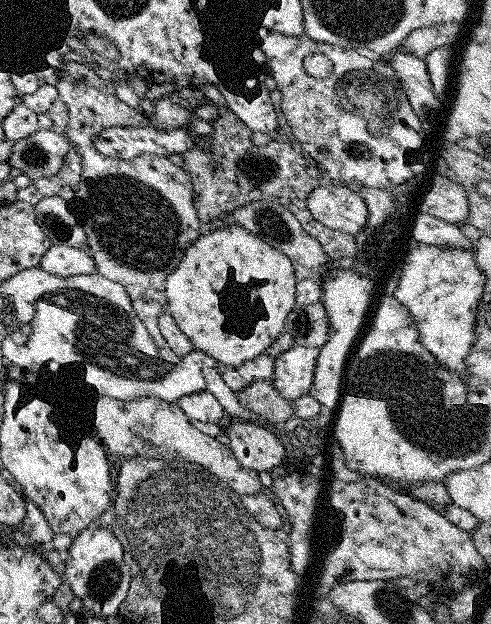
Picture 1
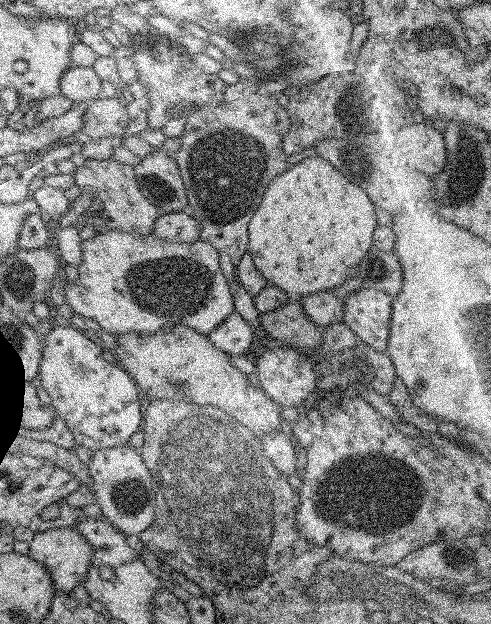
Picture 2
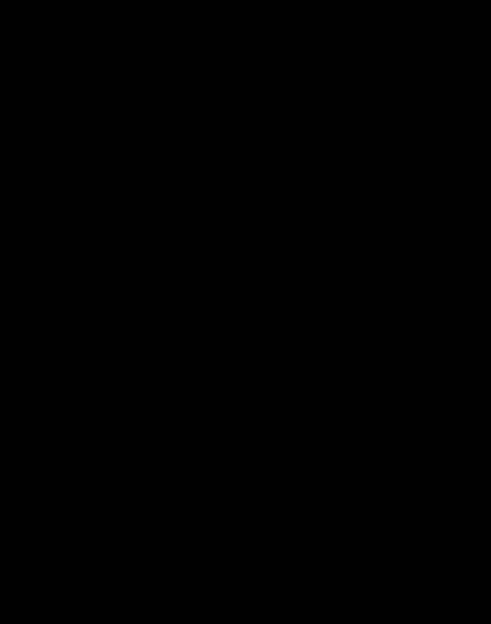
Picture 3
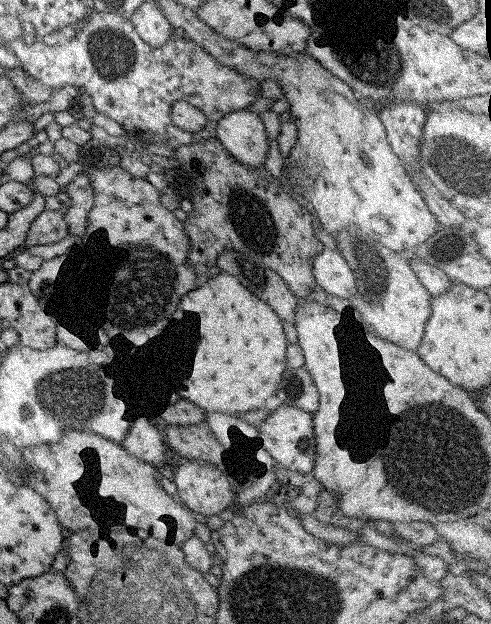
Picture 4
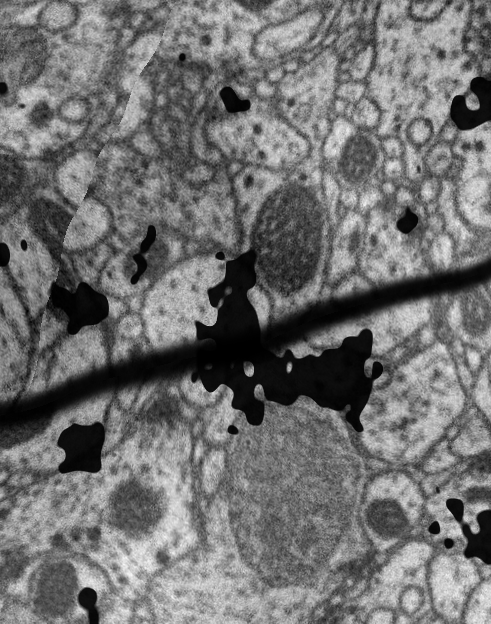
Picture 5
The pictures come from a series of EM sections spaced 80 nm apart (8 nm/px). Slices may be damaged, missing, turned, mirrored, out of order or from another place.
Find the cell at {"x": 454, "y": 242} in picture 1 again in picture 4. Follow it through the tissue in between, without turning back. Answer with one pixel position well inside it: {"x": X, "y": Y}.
{"x": 432, "y": 277}

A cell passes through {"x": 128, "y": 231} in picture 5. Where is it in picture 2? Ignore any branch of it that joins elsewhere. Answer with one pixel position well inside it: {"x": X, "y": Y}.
{"x": 343, "y": 104}

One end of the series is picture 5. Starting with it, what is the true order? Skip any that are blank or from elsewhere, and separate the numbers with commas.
5, 1, 2, 4

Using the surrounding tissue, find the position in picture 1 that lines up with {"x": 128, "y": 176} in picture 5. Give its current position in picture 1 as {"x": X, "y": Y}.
{"x": 278, "y": 172}

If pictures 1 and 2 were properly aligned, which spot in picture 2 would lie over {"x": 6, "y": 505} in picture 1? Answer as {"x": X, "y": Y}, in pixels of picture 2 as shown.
{"x": 42, "y": 418}

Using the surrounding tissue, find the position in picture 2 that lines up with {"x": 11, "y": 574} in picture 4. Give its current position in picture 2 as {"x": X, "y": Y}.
{"x": 93, "y": 437}

